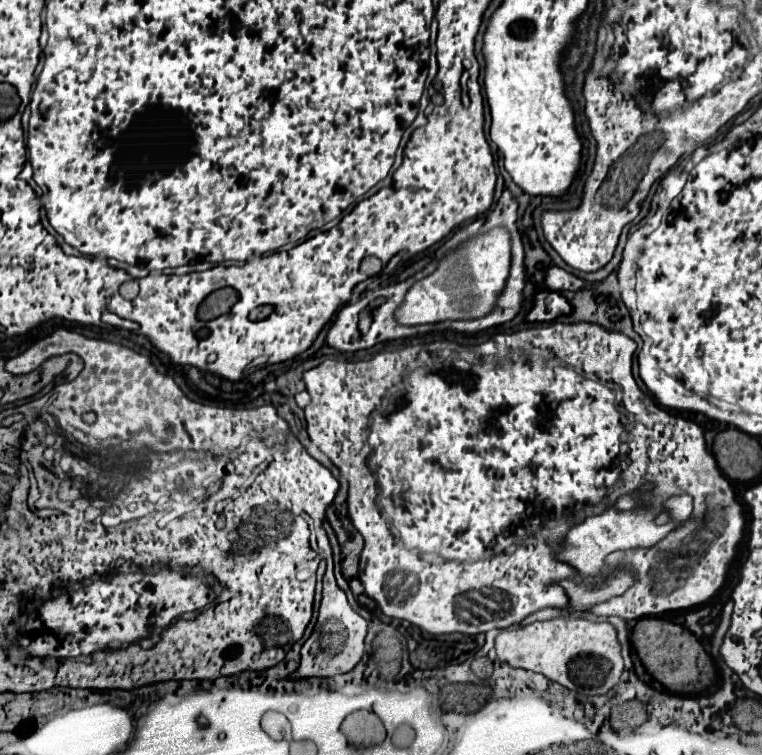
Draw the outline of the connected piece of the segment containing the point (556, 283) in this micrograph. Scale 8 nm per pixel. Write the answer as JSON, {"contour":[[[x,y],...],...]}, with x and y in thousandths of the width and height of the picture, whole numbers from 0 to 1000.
{"contour":[[[724,352],[717,363],[717,376],[722,384],[730,384],[730,387],[740,387],[740,384],[748,384],[748,387],[759,387],[759,384],[766,384],[769,381],[769,374],[732,352]]]}

